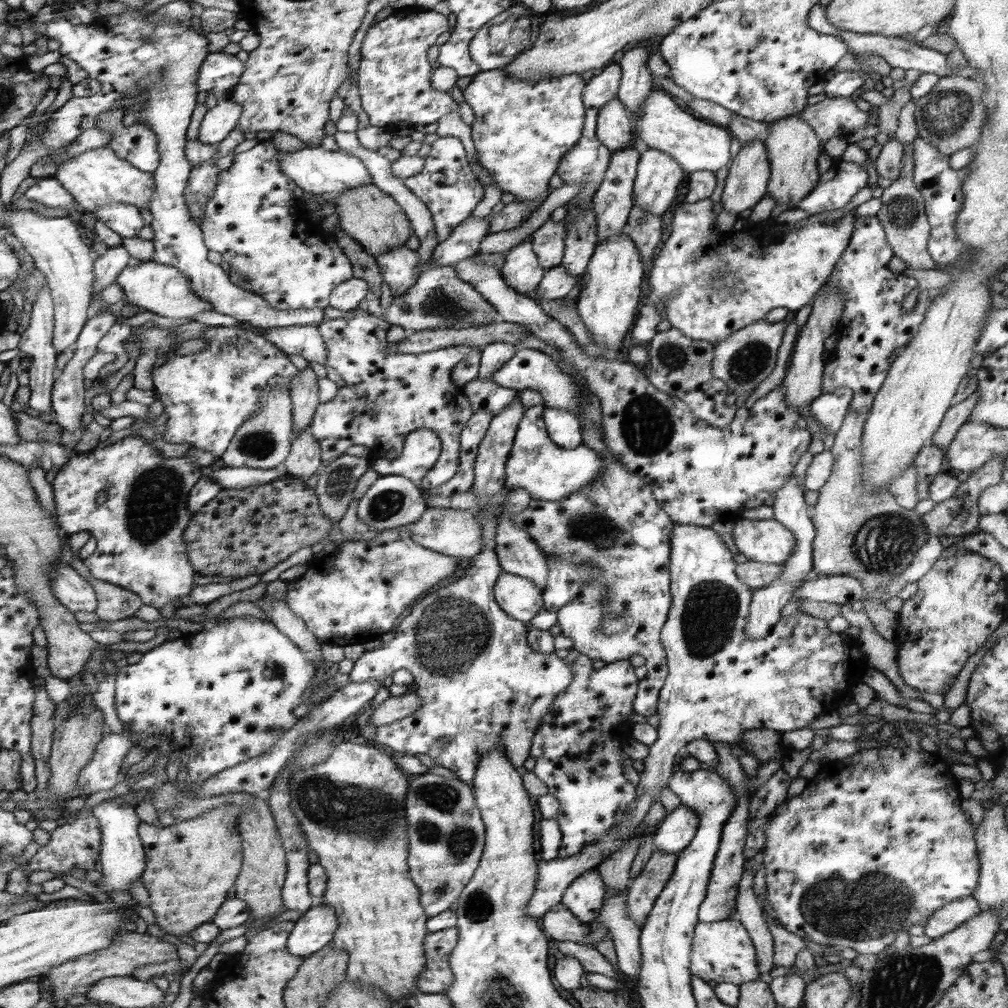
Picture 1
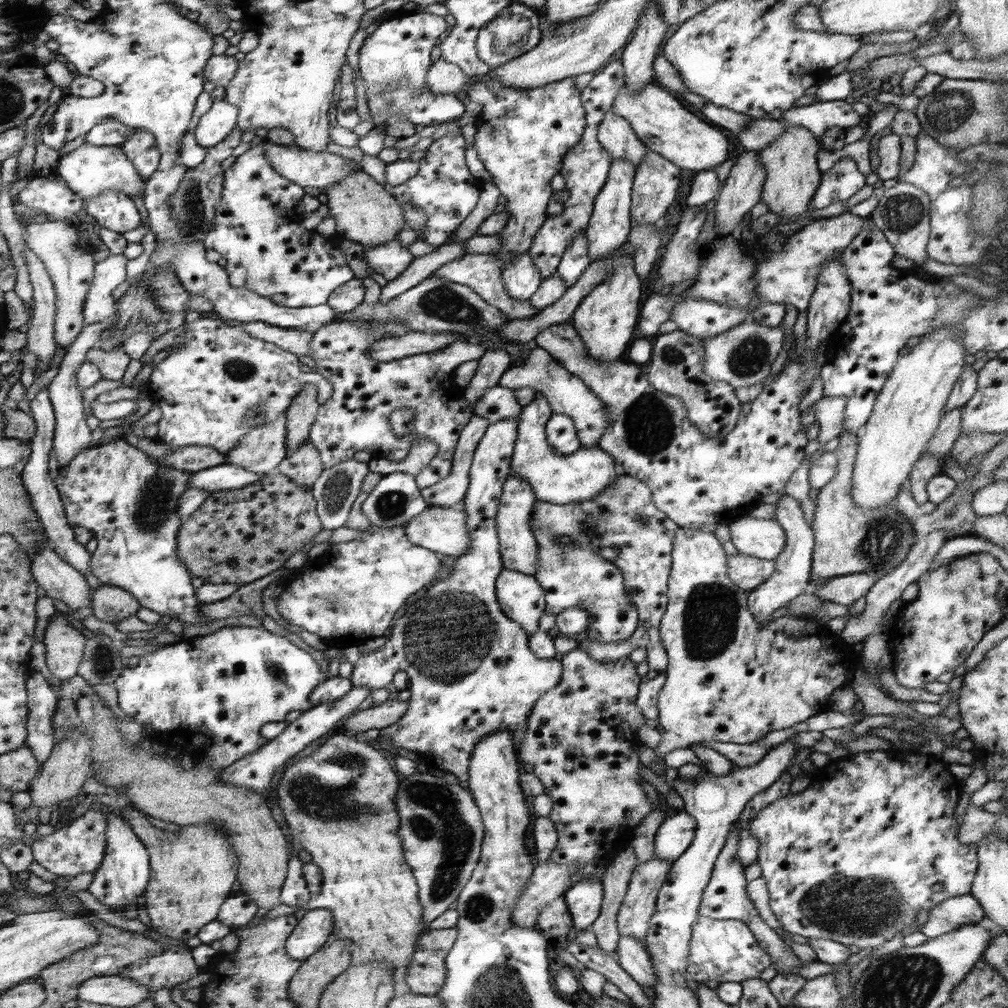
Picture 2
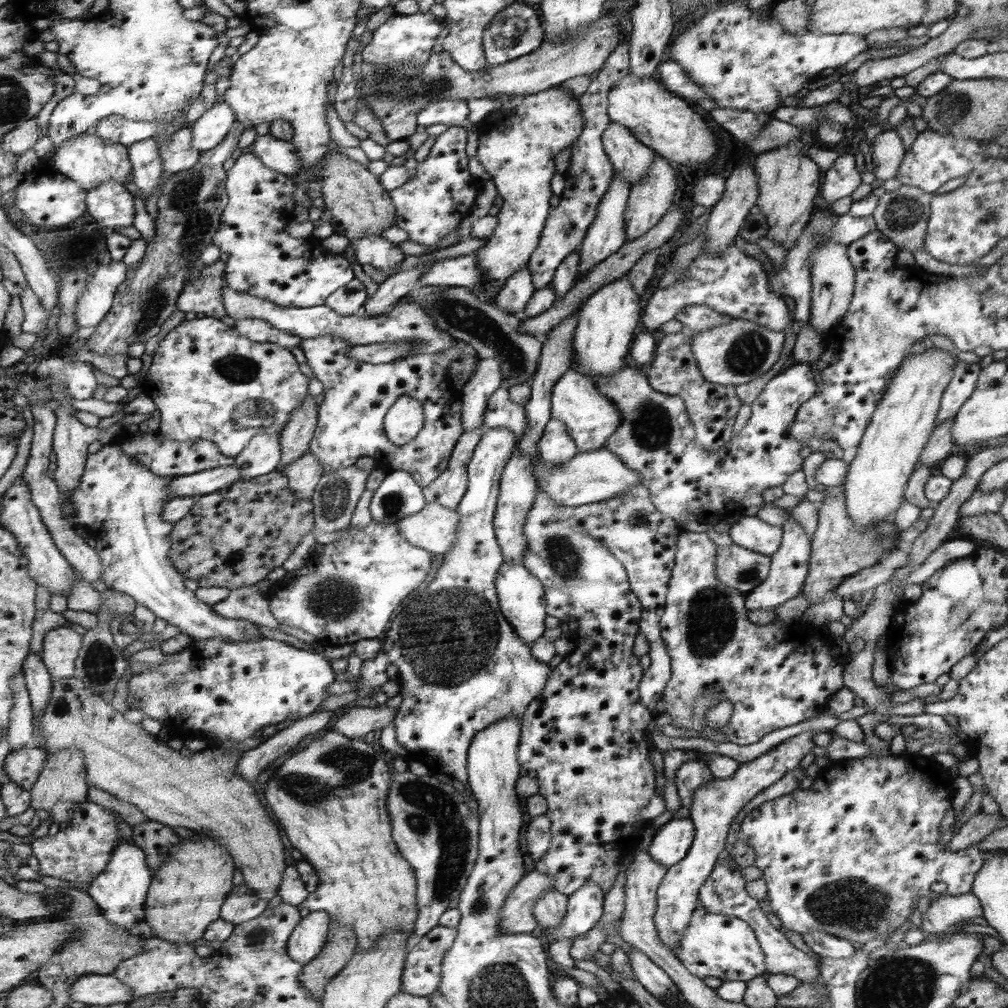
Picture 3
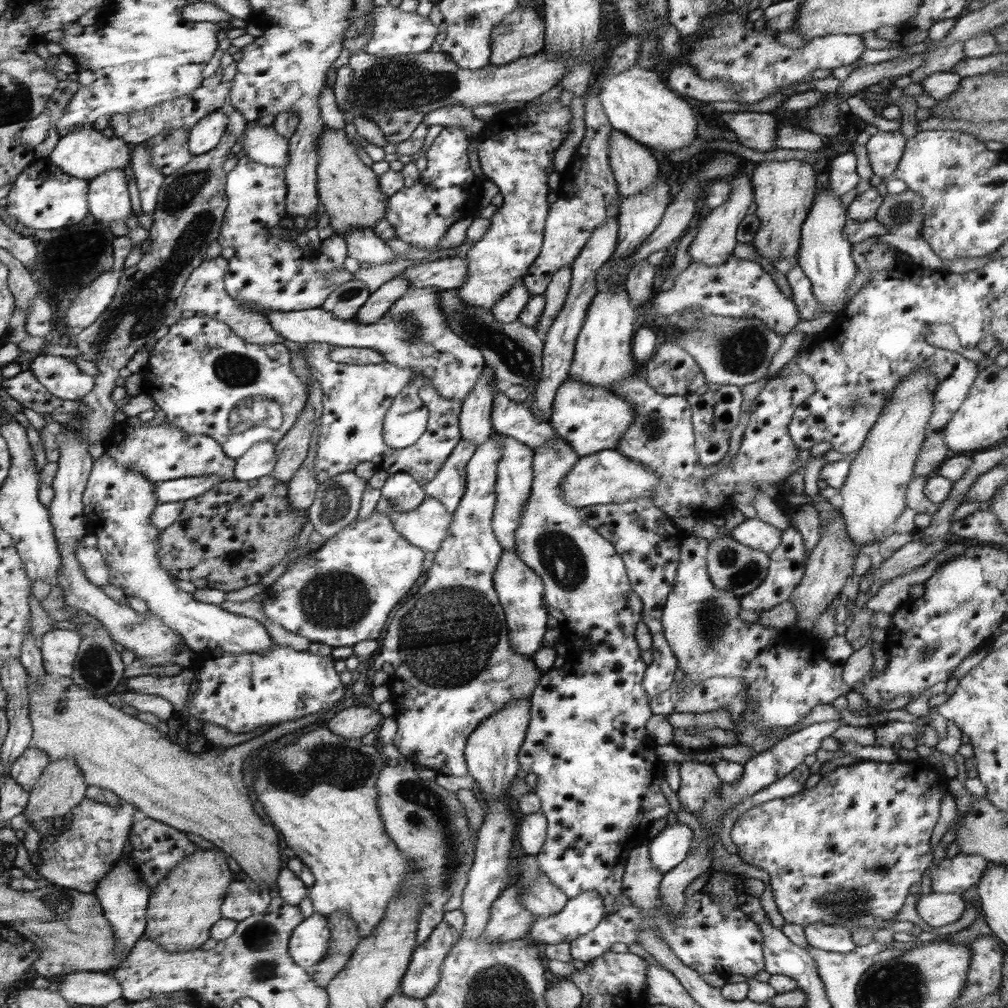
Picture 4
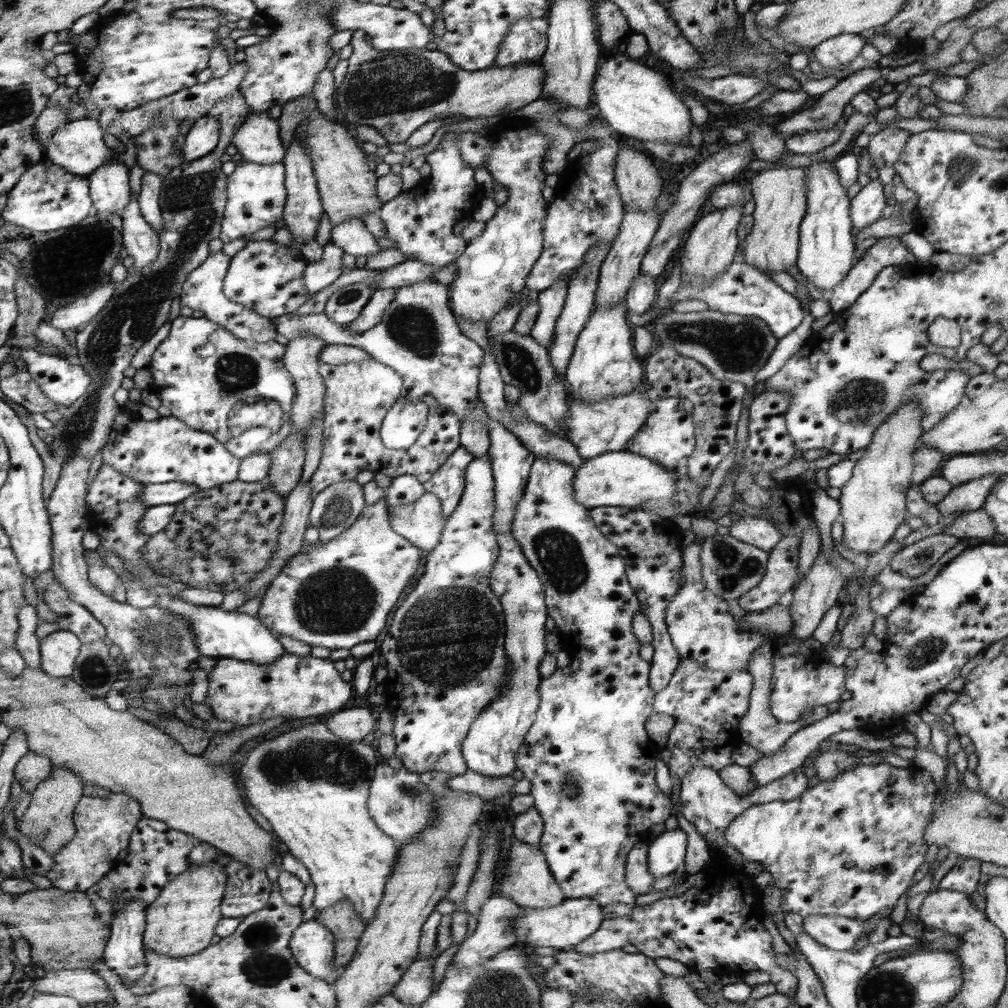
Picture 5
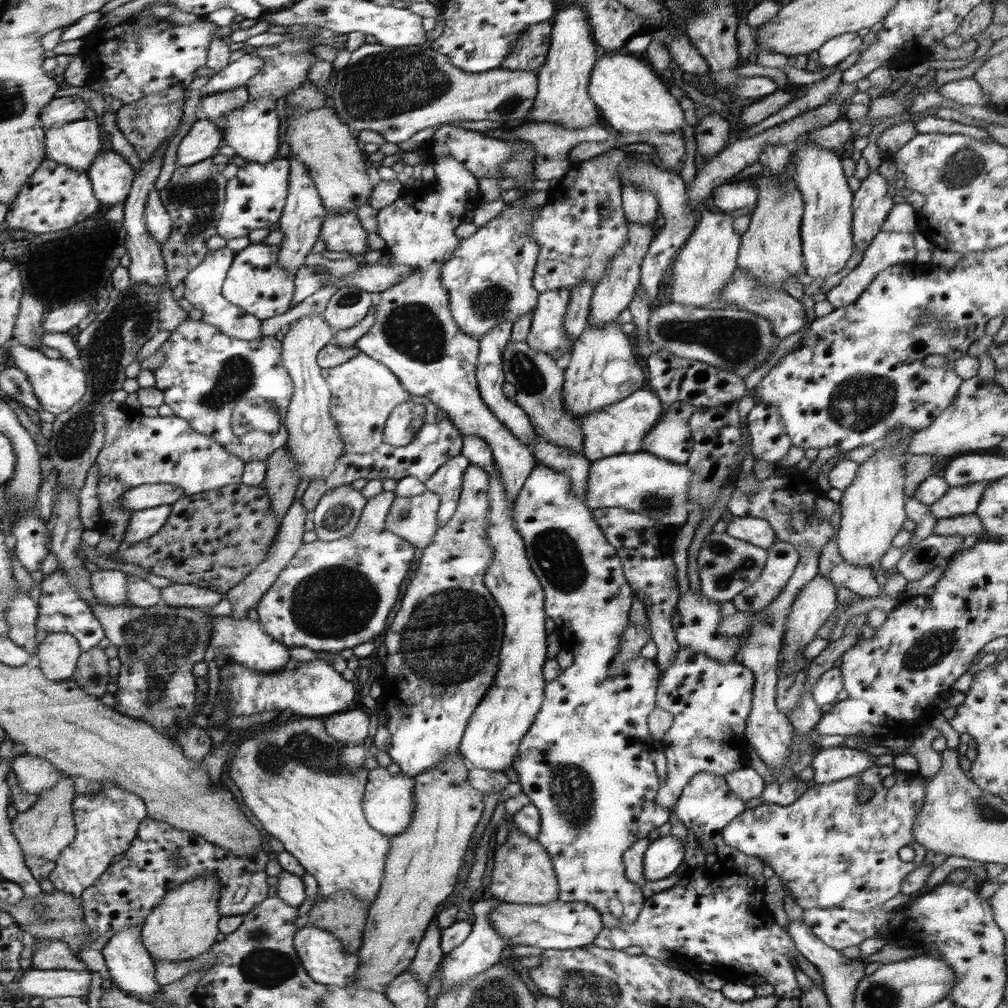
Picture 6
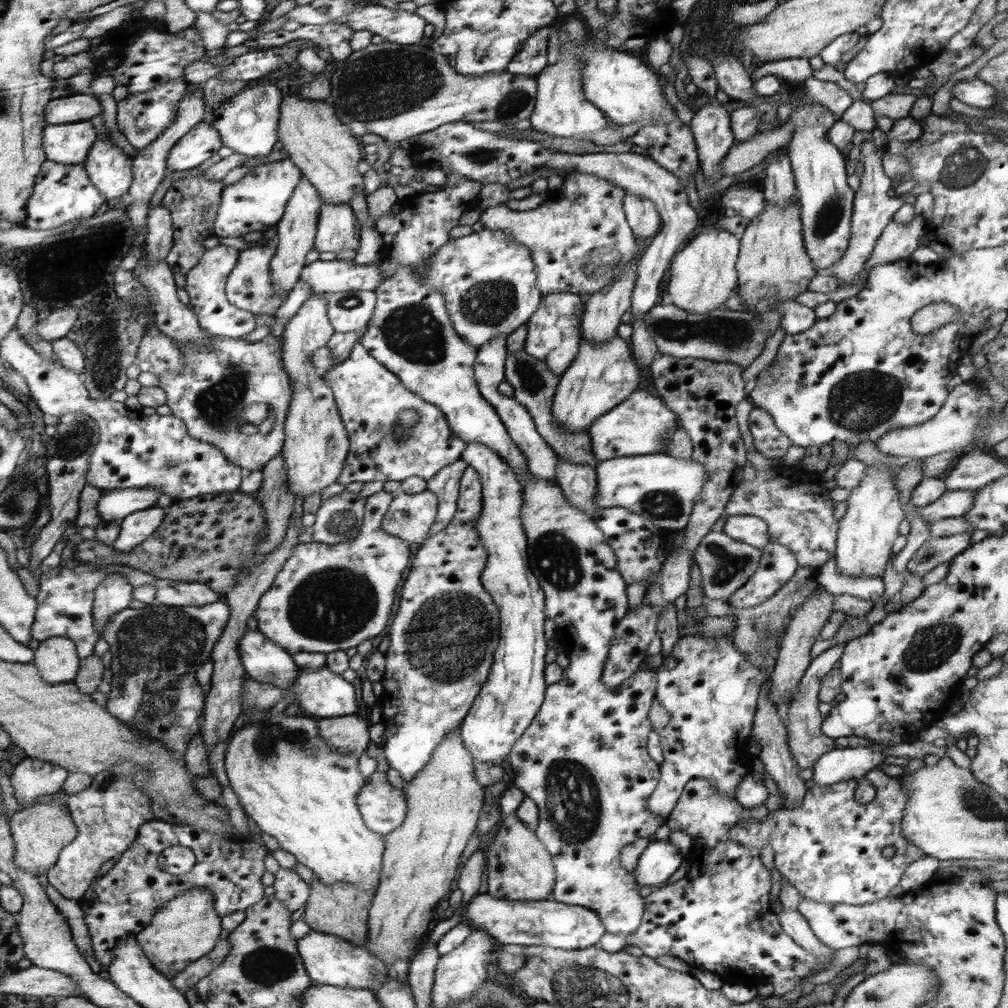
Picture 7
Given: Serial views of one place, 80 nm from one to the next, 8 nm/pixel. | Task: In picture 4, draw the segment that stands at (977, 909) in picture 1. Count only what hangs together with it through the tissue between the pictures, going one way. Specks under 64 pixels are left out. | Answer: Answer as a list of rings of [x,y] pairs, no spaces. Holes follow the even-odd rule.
[[[936,894],[920,897],[919,913],[932,928],[952,924],[960,920],[963,912],[969,908],[966,899],[960,894]]]

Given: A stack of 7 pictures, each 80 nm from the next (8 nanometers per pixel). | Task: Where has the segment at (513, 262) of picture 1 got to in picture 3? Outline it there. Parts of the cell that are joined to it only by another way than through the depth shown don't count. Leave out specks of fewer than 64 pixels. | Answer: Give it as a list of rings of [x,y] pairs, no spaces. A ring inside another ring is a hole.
[[[524,265],[507,278],[504,286],[497,292],[494,302],[502,312],[517,316],[524,311],[527,302],[534,294],[535,286],[528,265]]]

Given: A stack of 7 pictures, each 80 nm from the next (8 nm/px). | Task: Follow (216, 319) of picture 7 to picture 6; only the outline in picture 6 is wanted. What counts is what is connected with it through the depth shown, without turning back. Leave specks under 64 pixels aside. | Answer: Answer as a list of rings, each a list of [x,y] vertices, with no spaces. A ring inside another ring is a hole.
[[[227,247],[221,250],[209,250],[205,260],[189,272],[188,278],[184,280],[185,291],[183,297],[194,306],[194,309],[201,310],[203,316],[201,321],[218,328],[219,331],[238,337],[240,340],[258,340],[264,338],[262,332],[262,321],[244,309],[238,308],[224,295],[224,282],[229,268],[236,259],[234,252]]]

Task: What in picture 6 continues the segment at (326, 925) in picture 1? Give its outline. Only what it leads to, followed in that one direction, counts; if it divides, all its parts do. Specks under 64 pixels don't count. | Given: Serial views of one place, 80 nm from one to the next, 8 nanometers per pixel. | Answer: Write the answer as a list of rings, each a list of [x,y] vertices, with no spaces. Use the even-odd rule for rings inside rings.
[[[308,923],[297,931],[293,938],[294,948],[297,949],[297,955],[301,959],[306,972],[320,984],[328,987],[346,987],[355,983],[355,972],[358,970],[359,956],[357,952],[349,954],[343,949],[342,943],[330,932],[322,930],[317,926]]]

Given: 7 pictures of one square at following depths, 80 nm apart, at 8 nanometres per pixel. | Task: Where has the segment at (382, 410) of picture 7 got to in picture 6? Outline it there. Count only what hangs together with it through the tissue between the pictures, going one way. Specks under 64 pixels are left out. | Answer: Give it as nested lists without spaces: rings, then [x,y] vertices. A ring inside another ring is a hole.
[[[359,351],[352,360],[321,370],[322,377],[330,386],[330,414],[343,445],[342,454],[338,456],[332,472],[309,482],[302,497],[309,512],[314,510],[322,495],[334,487],[350,485],[360,478],[381,481],[394,478],[399,481],[405,476],[416,477],[425,483],[442,464],[458,454],[462,455],[463,436],[447,412],[426,397],[408,394],[399,378],[386,365]],[[404,401],[425,406],[425,423],[408,446],[396,447],[383,441],[382,431],[391,410]]]

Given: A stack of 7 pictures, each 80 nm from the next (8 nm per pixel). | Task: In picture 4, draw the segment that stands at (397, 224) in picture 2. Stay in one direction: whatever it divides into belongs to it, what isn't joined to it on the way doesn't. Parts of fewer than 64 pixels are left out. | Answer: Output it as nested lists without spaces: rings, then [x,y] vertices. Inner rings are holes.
[[[325,126],[319,140],[317,188],[319,202],[326,207],[331,226],[337,234],[356,229],[374,229],[378,221],[386,215],[386,194],[380,190],[378,176],[356,154],[356,143],[348,140],[344,130],[334,130]]]

